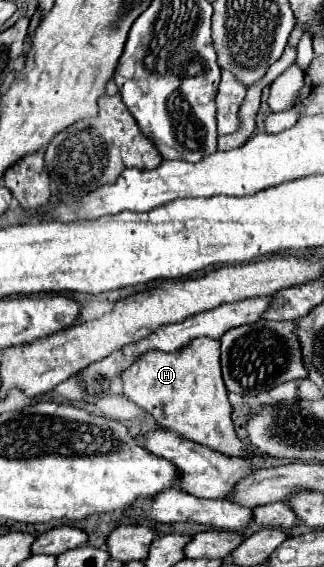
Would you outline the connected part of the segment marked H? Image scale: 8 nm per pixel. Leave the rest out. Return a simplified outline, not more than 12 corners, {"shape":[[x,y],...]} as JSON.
{"shape":[[219,340],[147,352],[123,394],[165,430],[225,456],[235,432]]}

